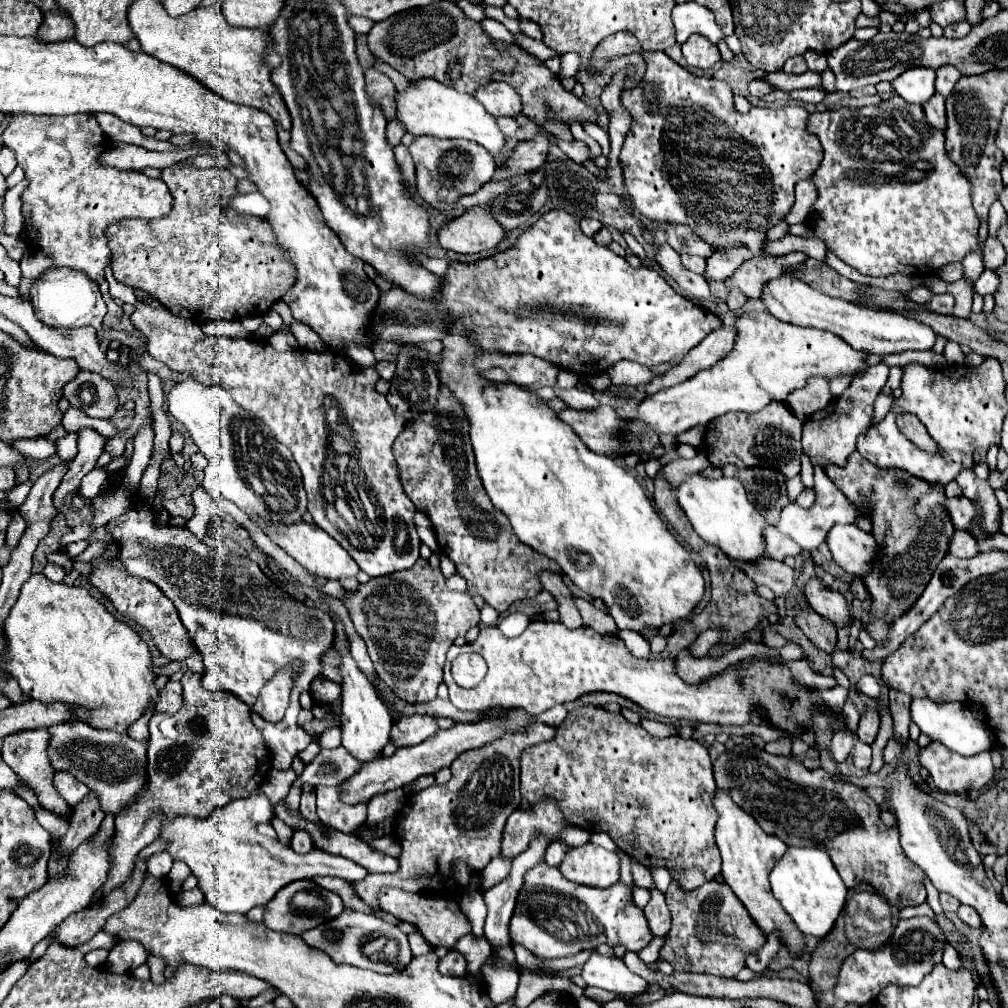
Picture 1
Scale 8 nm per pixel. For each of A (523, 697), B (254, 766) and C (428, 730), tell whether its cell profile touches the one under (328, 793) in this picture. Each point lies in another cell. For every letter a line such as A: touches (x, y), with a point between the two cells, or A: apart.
A: apart
B: apart
C: apart

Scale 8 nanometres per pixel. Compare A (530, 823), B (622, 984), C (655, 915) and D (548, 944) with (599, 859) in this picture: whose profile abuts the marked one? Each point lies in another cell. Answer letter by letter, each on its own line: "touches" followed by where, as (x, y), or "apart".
A: apart
B: apart
C: apart
D: touches (584, 884)

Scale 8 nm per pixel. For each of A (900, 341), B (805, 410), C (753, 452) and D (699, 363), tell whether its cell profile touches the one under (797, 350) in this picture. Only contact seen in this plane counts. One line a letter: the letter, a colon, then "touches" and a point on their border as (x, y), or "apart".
A: touches (819, 329)
B: touches (805, 383)
C: touches (746, 411)
D: touches (701, 370)

